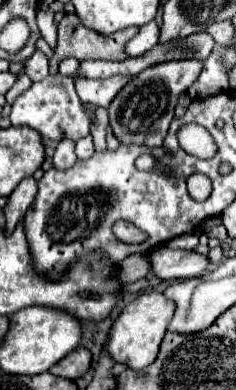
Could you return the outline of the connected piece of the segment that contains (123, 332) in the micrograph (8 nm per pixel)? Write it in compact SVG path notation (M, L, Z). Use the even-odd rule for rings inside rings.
M160 293L140 295L138 299L130 301L122 309L120 317L114 321L114 325L110 329L110 339L104 345L104 351L110 355L110 359L114 363L124 363L132 371L146 369L150 363L154 363L154 359L158 355L160 341L166 333L166 327L168 327L172 315L174 315L174 303L168 301L164 295L160 295Z

